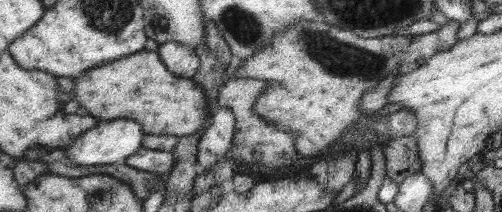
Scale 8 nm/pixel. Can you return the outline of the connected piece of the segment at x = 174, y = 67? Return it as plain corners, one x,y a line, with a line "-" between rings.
175,40
159,45
157,53
175,76
192,79
200,67
196,51

